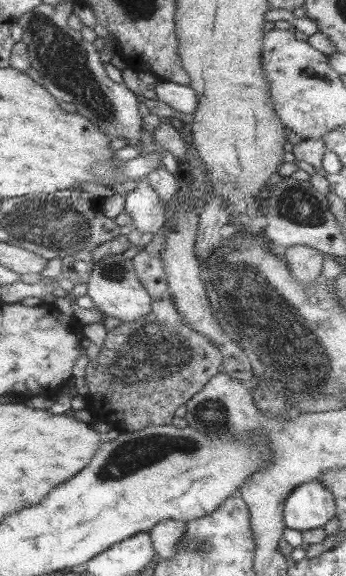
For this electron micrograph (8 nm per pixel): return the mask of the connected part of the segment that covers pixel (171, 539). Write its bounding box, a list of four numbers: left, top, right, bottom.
[150,519,187,560]

